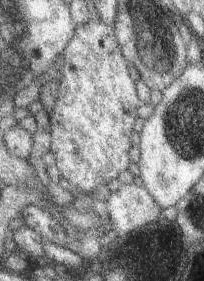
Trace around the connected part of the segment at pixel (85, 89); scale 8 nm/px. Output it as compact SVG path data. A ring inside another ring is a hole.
M102 19L83 23L63 56L65 62L61 64L57 75L59 90L53 111L49 114L53 133L52 152L61 176L79 190L93 193L97 188L117 180L119 174L127 172L133 163L129 155L133 146L131 134L135 131L135 122L139 120L143 102L137 94L137 80L131 76L128 57L117 40L113 25Z

